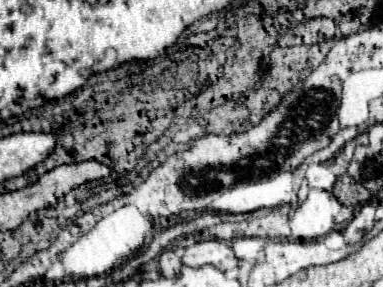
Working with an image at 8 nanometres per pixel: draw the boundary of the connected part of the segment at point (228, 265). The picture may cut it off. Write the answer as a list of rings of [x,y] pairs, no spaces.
[[[199,240],[195,246],[183,252],[181,262],[191,268],[199,268],[205,264],[215,266],[217,270],[233,270],[237,268],[237,258],[227,242],[219,240]]]

